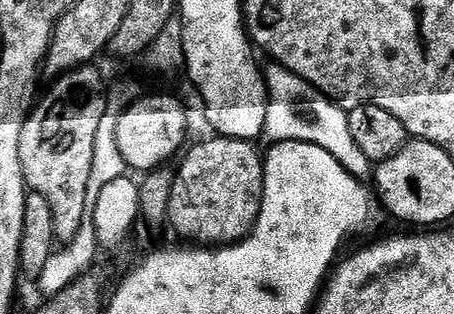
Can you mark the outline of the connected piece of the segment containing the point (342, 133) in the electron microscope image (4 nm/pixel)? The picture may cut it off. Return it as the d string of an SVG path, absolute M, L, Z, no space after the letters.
M270 63L267 66L264 69L268 90L265 136L270 137L271 142L302 141L308 147L324 147L324 151L331 153L352 176L359 179L369 178L372 164L352 139L349 112L324 96L320 90L313 89L304 78L297 77L283 65Z

